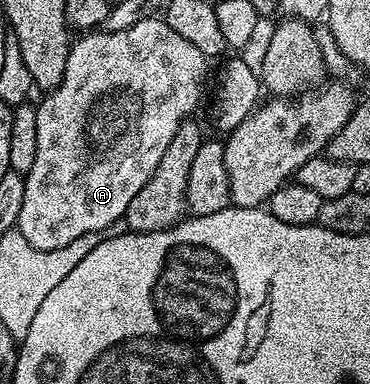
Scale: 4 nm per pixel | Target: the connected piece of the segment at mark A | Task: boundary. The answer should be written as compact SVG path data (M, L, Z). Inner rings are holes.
M159 16L141 20L141 24L133 24L133 28L125 28L121 32L109 32L104 29L102 32L87 32L76 37L71 44L69 60L65 60L65 76L61 84L57 84L55 90L44 93L43 103L35 106L37 157L33 160L33 168L29 168L29 172L25 175L25 204L21 204L21 216L17 227L21 236L25 236L25 240L29 240L33 248L56 250L65 248L65 244L73 244L77 236L110 231L112 229L110 226L122 219L133 196L137 196L137 192L141 192L141 188L149 184L149 176L157 172L157 164L161 164L161 156L165 148L169 148L169 140L173 140L173 136L177 134L177 128L181 128L181 124L188 116L194 115L191 113L198 108L199 101L203 98L203 85L207 82L207 66L209 66L209 60L203 55L201 48L189 44L185 36L173 32L173 28L169 28L169 24Z

